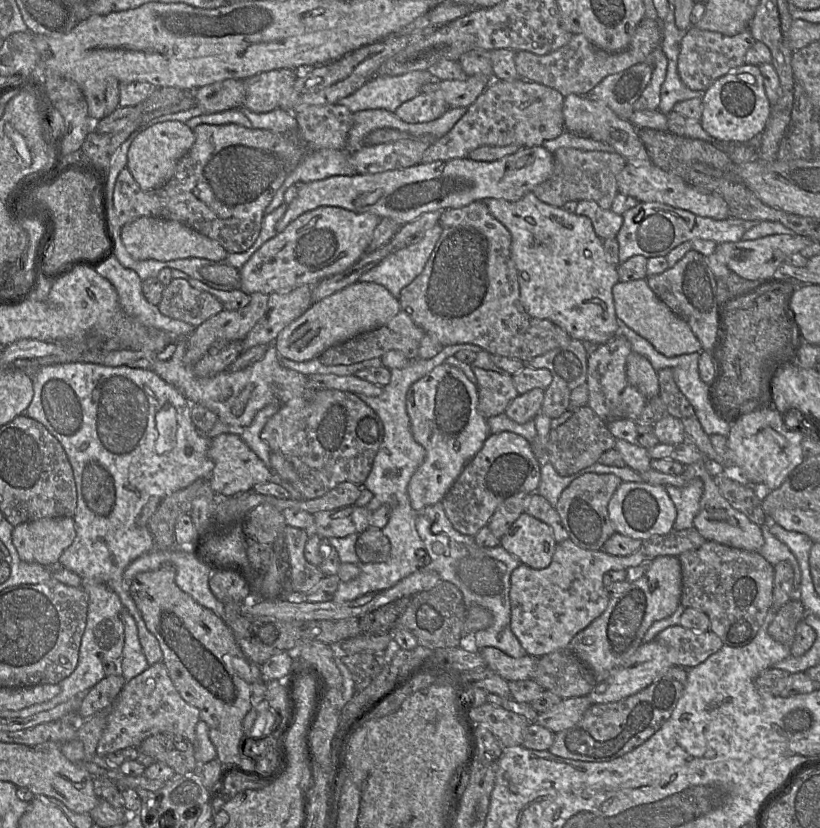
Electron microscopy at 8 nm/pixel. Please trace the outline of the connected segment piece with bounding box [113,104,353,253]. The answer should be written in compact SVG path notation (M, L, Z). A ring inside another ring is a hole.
M341 104L307 105L294 112L298 123L295 133L277 133L246 128L237 124L201 124L194 129L195 142L178 162L172 178L154 191L143 191L128 168L119 173L113 192L113 207L121 229L140 218L155 217L182 223L217 241L228 253L247 251L258 238L267 206L309 150L343 150L353 123L353 113Z

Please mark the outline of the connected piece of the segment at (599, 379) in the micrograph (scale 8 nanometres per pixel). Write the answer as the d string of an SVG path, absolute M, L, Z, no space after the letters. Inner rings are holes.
M616 335L606 343L599 345L587 359L588 402L590 407L603 421L619 419L636 421L648 400L632 386L626 376L626 358L632 352L629 341Z

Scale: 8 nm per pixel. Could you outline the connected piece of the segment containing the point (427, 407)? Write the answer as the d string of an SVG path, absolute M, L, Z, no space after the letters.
M448 363L436 366L408 389L406 411L412 435L426 451L423 463L407 487L413 509L420 510L441 502L465 465L491 434L486 418L477 410L477 404L477 386L459 368Z

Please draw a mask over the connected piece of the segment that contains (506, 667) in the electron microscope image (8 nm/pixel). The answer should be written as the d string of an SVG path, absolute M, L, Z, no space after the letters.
M485 647L479 651L486 662L486 666L507 682L532 678L538 657L526 654L520 658L513 658L494 647Z

